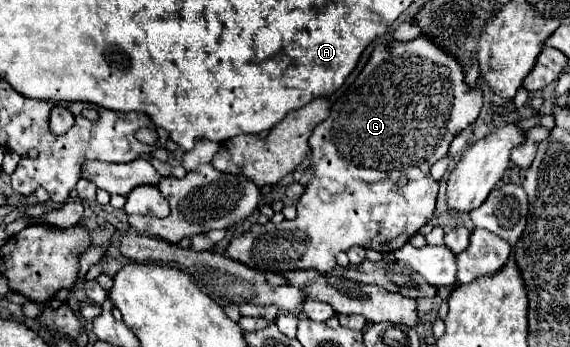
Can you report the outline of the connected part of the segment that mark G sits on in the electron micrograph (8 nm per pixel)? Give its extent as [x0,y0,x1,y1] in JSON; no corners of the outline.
[223,37,483,273]

